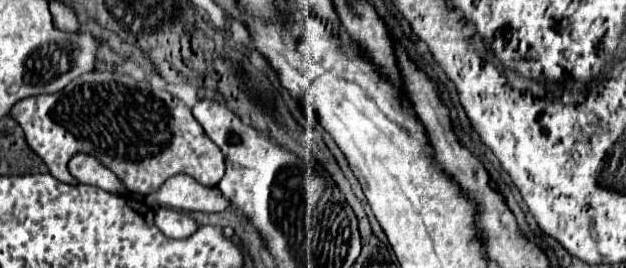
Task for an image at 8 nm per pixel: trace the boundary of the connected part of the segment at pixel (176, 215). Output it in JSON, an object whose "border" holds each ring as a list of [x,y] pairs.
{"border":[[[158,209],[156,211],[156,227],[166,235],[174,239],[184,239],[194,233],[196,221],[188,217],[186,213],[174,211],[174,209]]]}

